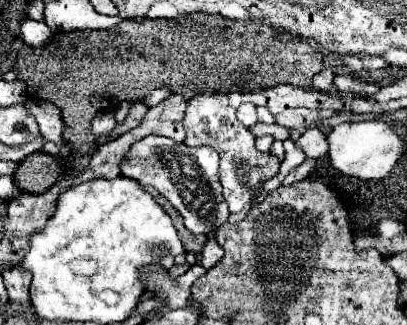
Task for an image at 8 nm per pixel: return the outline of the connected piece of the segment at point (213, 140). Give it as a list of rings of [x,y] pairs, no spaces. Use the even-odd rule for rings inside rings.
[[[213,93],[213,95],[197,95],[187,103],[187,113],[185,113],[185,145],[189,147],[213,147],[219,157],[219,183],[223,187],[223,197],[229,205],[231,213],[241,211],[253,197],[253,189],[257,187],[259,181],[271,179],[279,171],[279,159],[273,155],[263,155],[255,149],[255,137],[249,133],[247,127],[243,127],[237,117],[235,109],[229,107],[227,95],[225,93]]]

